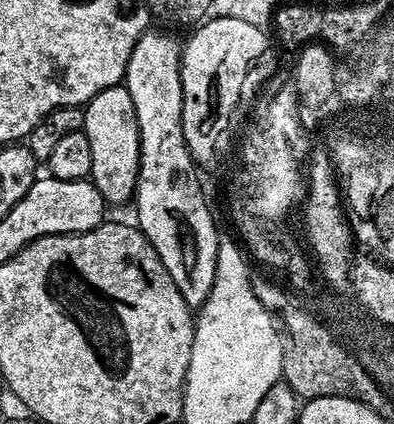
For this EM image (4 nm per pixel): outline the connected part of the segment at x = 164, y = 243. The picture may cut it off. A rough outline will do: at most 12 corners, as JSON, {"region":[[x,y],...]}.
{"region":[[150,28],[123,85],[135,225],[190,308],[219,241],[183,136],[181,49]]}

